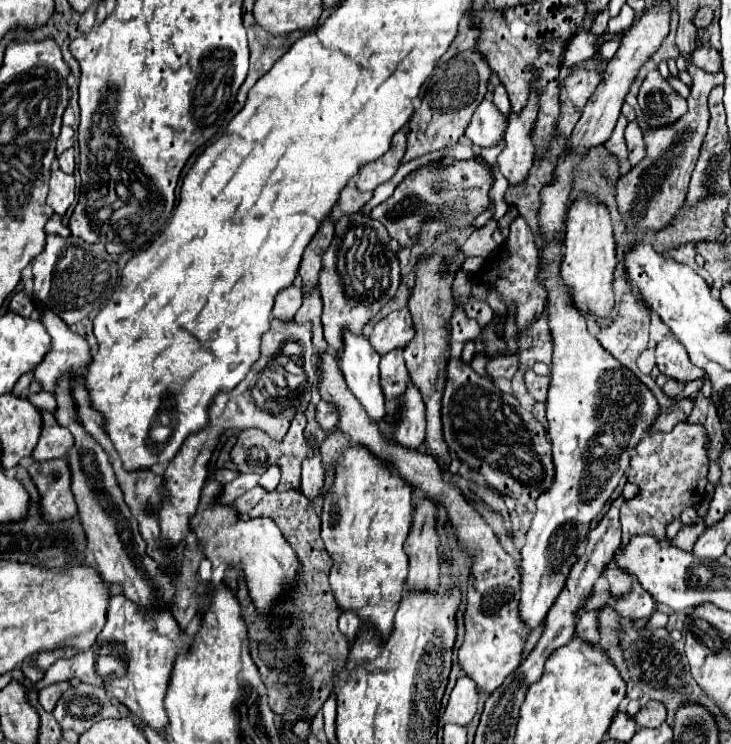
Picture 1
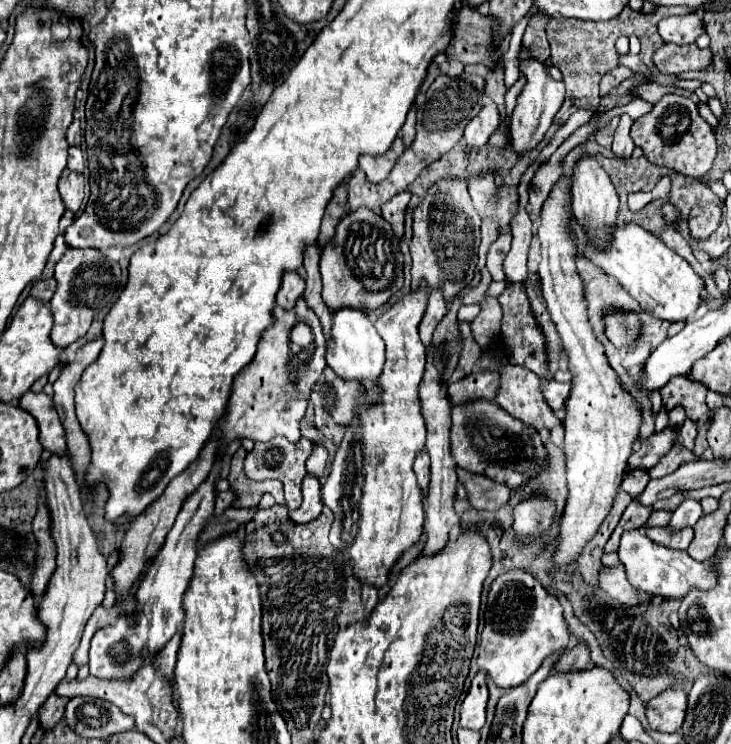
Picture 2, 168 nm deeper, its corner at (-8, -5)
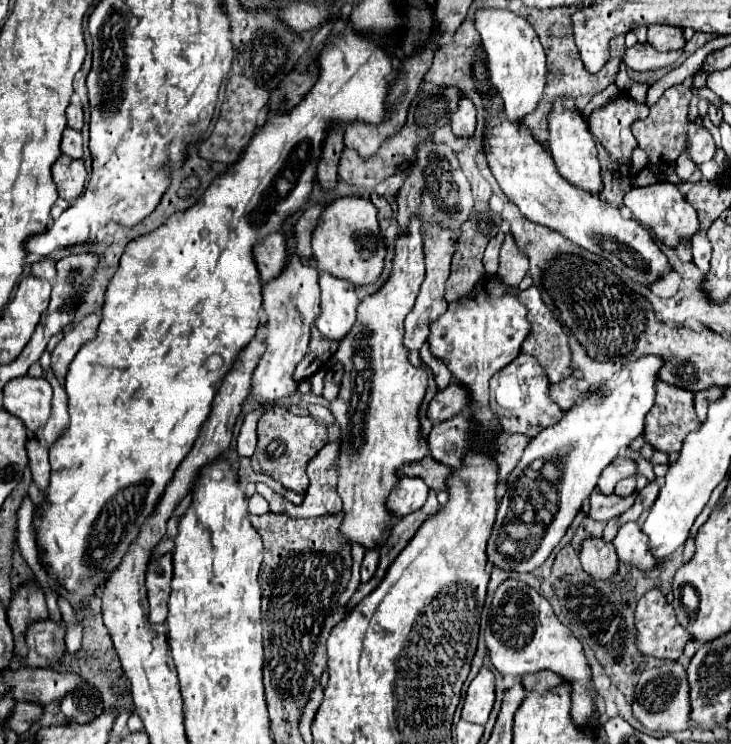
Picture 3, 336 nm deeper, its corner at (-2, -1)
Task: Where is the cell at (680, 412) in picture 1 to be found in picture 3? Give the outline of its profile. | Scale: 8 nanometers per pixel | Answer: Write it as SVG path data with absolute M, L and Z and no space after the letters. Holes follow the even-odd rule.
M616 457L600 475L598 479L598 491L604 493L604 495L612 495L614 493L614 487L620 479L626 479L630 475L636 475L636 463L630 461L630 459L622 459L622 457Z

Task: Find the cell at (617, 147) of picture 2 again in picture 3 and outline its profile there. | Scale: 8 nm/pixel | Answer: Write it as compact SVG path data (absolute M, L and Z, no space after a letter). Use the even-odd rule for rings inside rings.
M622 93L604 107L594 109L588 119L588 127L614 163L628 165L632 159L632 151L638 147L630 125L632 121L640 121L646 115L646 105L640 105L630 95Z

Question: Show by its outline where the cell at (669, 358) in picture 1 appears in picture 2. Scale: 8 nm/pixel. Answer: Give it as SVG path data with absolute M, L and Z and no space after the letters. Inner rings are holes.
M676 375L668 381L668 385L664 385L660 393L668 409L682 405L686 409L686 417L702 423L708 413L708 405L704 401L706 391L708 389L704 389L700 381L688 381L688 375Z

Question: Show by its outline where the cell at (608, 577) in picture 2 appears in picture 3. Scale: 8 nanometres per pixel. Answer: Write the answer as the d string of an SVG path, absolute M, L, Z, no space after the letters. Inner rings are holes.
M586 537L580 549L582 569L596 579L610 579L618 567L618 555L612 543L602 537Z

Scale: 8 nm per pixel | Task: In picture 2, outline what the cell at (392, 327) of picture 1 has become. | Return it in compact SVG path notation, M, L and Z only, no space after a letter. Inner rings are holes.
M436 289L434 293L430 293L428 297L428 307L426 307L426 313L420 321L420 339L422 343L428 347L430 341L432 341L432 333L436 329L436 325L442 321L442 317L448 313L448 305L444 305L444 297L440 293L440 289Z

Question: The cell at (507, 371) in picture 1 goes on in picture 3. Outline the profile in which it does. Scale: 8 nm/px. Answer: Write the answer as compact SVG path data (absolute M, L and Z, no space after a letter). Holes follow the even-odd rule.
M452 383L448 389L440 391L428 405L428 419L432 423L438 421L446 421L458 413L464 413L464 409L468 409L468 391L462 389L458 383Z

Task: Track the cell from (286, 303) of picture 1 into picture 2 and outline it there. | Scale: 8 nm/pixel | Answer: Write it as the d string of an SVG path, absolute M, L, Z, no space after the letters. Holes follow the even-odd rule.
M286 273L282 279L282 287L276 295L276 305L280 305L282 309L292 309L296 301L302 297L304 287L306 283L298 273Z

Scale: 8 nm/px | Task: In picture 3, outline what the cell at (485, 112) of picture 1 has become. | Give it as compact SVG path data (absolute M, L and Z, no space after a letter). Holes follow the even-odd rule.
M460 99L456 113L452 115L452 133L456 137L468 137L476 129L476 107L470 99Z

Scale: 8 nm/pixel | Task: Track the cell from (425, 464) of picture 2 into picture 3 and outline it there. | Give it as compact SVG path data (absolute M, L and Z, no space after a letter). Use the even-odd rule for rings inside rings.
M408 477L398 481L386 505L390 505L390 513L394 513L394 517L402 519L412 511L418 511L426 503L426 497L428 497L428 485L420 477Z

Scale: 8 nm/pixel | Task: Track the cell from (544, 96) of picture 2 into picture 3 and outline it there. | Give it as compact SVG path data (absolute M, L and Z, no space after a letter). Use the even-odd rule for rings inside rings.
M482 9L476 13L476 29L482 37L482 47L488 55L490 81L498 97L504 101L504 111L510 121L520 121L532 113L546 87L546 53L532 25L510 9Z

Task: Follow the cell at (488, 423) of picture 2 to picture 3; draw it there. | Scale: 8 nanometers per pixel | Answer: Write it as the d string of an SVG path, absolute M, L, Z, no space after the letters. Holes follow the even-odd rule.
M456 415L448 421L436 423L428 435L428 451L438 463L458 469L462 465L462 455L470 445L472 421L466 415Z

